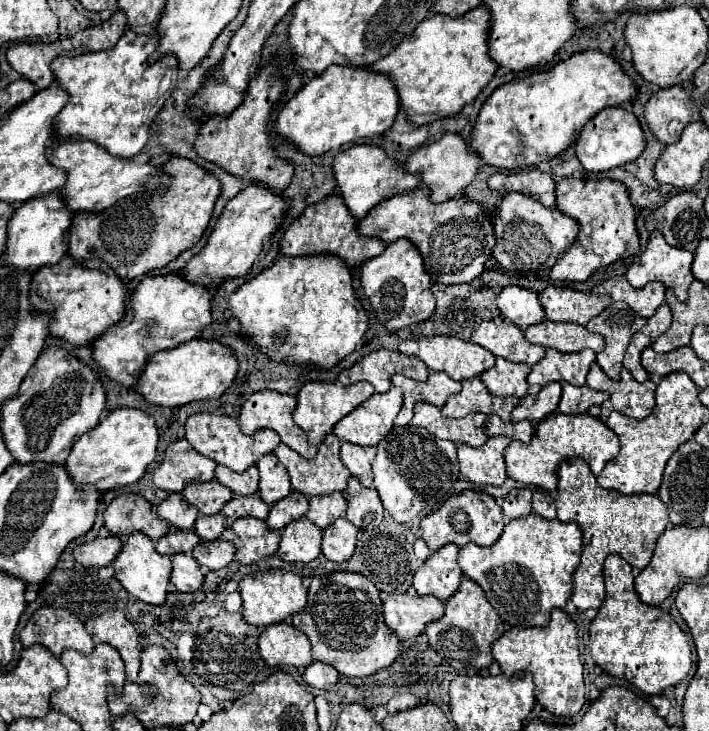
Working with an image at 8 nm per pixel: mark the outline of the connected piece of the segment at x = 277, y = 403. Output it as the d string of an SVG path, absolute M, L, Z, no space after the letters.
M257 392L249 396L239 414L239 426L243 434L253 434L261 428L271 428L279 434L281 442L303 458L313 458L317 448L307 442L305 432L293 422L293 410L297 400L279 392Z

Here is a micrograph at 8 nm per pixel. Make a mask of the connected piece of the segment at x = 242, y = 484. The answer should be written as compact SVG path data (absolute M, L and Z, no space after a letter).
M219 466L217 472L215 472L215 478L227 486L235 496L249 496L249 494L257 494L259 492L259 472L257 472L257 466L245 470L243 474L239 472L233 472L225 466Z

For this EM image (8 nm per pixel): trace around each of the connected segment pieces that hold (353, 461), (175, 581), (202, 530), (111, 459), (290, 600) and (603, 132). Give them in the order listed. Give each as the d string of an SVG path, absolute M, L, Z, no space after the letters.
M349 442L341 444L341 462L349 468L351 476L355 476L365 488L373 486L373 474L371 474L371 462L377 454L377 448L371 446L355 446Z
M173 556L173 572L171 572L171 584L179 592L197 592L203 586L205 576L201 574L199 564L189 556Z
M217 514L217 516L199 516L195 522L195 532L201 540L211 542L217 540L225 528L229 528L231 520L225 514Z
M119 408L117 412L109 412L97 428L89 430L73 444L65 470L75 484L95 486L97 492L117 490L143 478L149 464L157 456L157 442L159 434L151 414L137 412L135 408Z
M269 570L255 578L245 576L239 582L239 594L243 598L241 612L243 612L245 622L249 622L251 626L259 626L259 628L267 628L271 624L291 618L293 614L303 612L307 604L307 588L303 586L301 576L293 572L283 572L283 570Z
M605 108L597 116L593 116L581 130L577 142L575 142L575 154L581 162L581 166L587 172L605 172L615 166L625 166L629 160L635 160L645 148L645 136L643 128L637 120L637 116L627 108Z

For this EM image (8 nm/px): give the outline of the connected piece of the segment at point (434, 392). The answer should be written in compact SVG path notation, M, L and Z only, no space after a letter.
M431 372L427 382L415 382L397 374L391 382L403 390L403 408L395 418L397 426L407 426L411 422L415 404L429 402L437 408L443 408L449 396L461 392L461 382L453 382L445 372Z

